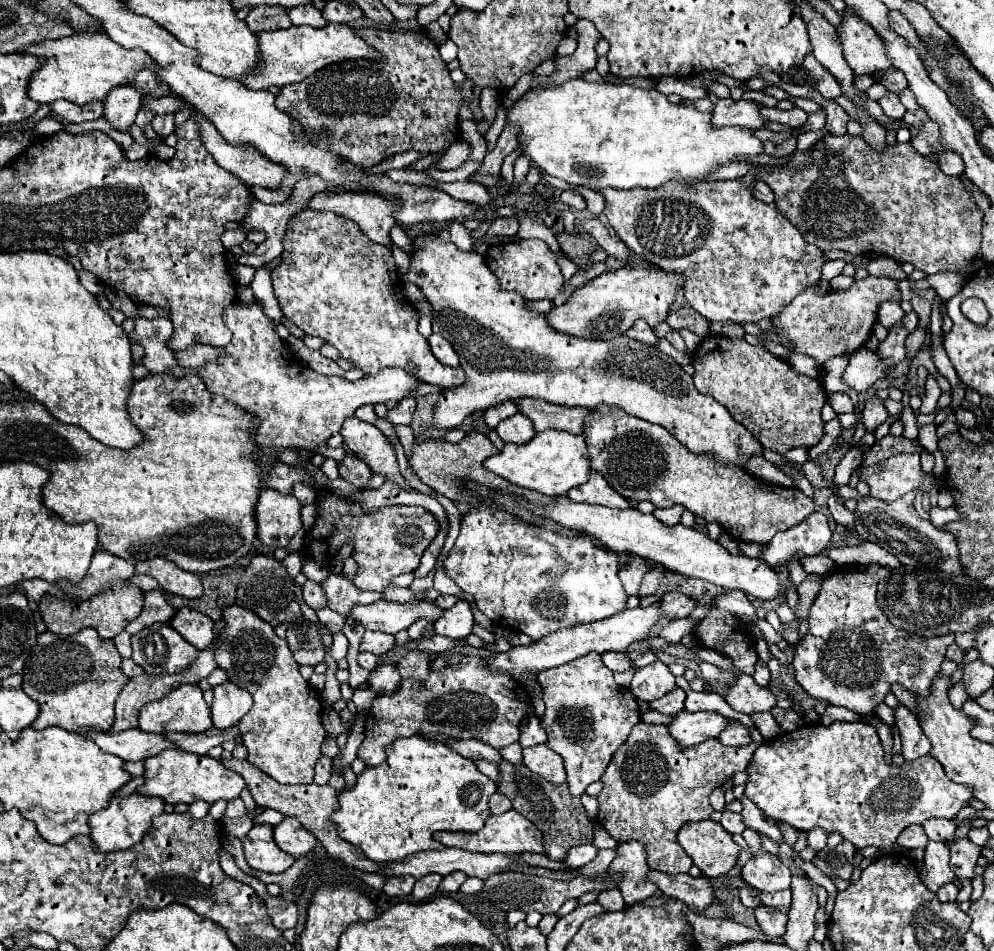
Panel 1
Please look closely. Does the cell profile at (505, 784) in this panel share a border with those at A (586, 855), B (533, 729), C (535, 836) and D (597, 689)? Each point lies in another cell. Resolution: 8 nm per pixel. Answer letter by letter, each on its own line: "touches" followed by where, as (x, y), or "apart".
A: touches (576, 846)
B: apart
C: touches (534, 825)
D: touches (570, 792)

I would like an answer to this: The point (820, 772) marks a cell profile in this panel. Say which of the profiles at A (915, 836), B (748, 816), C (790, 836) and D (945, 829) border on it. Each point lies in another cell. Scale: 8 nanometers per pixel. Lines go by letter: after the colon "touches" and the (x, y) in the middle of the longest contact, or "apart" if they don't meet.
A: touches (904, 828)
B: touches (755, 804)
C: touches (789, 824)
D: touches (937, 817)

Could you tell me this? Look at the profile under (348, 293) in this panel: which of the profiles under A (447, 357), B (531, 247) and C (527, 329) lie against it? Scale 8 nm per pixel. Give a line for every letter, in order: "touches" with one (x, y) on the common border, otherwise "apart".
A: touches (437, 358)
B: apart
C: touches (463, 383)

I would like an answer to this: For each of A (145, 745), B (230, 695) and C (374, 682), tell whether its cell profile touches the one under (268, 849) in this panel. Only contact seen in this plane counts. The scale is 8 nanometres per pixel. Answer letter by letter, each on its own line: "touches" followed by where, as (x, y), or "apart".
A: apart
B: apart
C: apart

